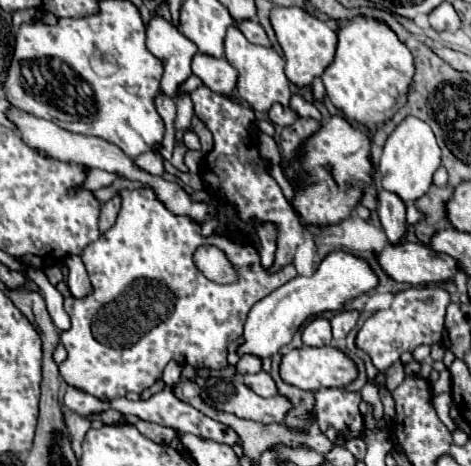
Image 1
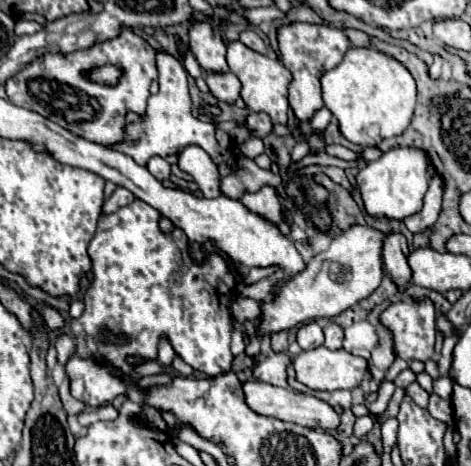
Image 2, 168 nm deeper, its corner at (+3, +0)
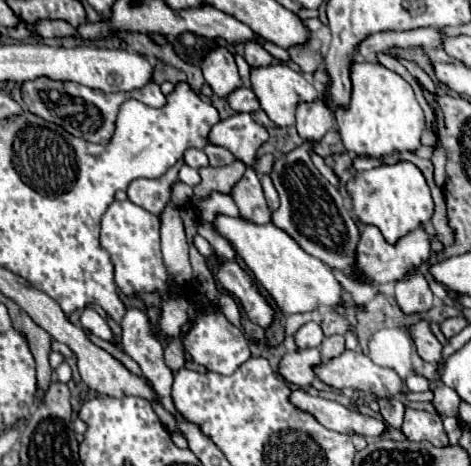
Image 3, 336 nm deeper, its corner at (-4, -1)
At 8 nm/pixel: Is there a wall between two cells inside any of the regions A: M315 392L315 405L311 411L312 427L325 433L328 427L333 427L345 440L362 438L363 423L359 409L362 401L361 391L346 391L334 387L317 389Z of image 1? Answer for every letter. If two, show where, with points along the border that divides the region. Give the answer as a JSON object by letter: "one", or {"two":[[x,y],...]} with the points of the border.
{"A":"one"}

